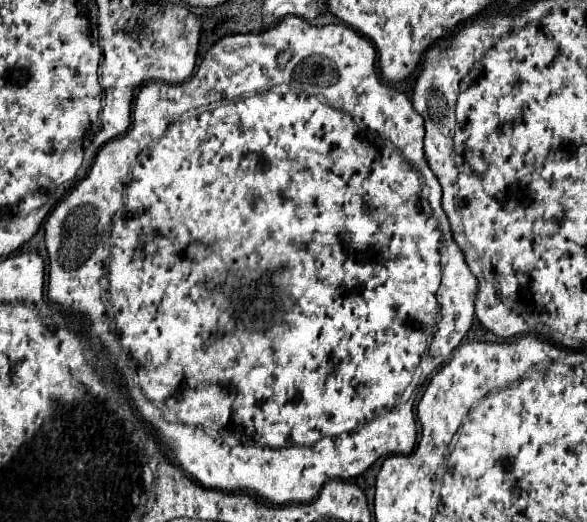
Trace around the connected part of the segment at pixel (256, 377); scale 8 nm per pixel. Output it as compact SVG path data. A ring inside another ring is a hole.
M285 16L277 26L269 28L265 32L259 32L259 34L231 34L227 38L221 38L219 42L215 42L207 50L207 54L205 54L199 70L189 80L185 80L185 82L181 82L177 86L175 84L167 84L167 82L147 82L139 90L137 100L135 100L135 110L133 110L133 122L131 122L129 130L123 136L119 136L115 140L109 140L99 150L99 154L97 154L97 158L95 158L89 174L77 184L77 188L71 190L71 194L65 200L61 200L55 206L55 210L45 220L45 244L47 244L47 252L49 252L49 300L55 306L59 306L63 310L69 310L75 316L81 316L85 322L89 322L89 334L91 334L91 338L95 336L95 338L101 340L101 344L105 344L107 352L111 354L112 363L119 371L122 380L124 378L124 384L128 391L131 392L131 396L133 396L139 412L143 414L143 418L153 424L153 428L157 430L163 446L167 446L167 450L171 450L171 454L177 460L177 464L187 474L191 474L197 482L201 482L205 488L227 490L227 492L237 492L237 490L239 492L249 492L253 496L259 496L259 500L265 498L263 502L269 502L273 506L277 506L277 504L301 504L301 502L311 502L319 494L319 490L323 488L323 484L327 480L333 480L333 478L339 478L339 480L355 478L355 476L363 474L377 458L381 458L385 454L409 454L415 448L415 442L417 442L417 424L415 424L415 418L413 418L415 416L413 414L413 402L415 402L419 387L437 368L441 368L451 358L451 352L459 346L459 342L463 340L463 336L467 334L467 330L473 324L473 316L475 316L475 312L473 312L473 298L475 298L475 292L477 292L477 278L471 274L461 248L453 240L449 220L447 220L447 216L445 216L445 212L441 208L441 186L439 186L439 180L435 178L435 174L431 172L431 168L427 166L427 160L425 160L425 154L423 154L423 134L425 134L425 130L423 130L423 118L421 118L421 114L415 112L411 100L403 92L391 88L389 84L385 84L379 78L379 74L375 70L375 56L377 54L375 54L373 44L367 38L363 38L359 32L355 32L353 28L349 28L345 24L331 24L331 26L317 28L317 26L309 26L305 20L301 20L297 16ZM107 234L109 234L109 244L111 244L111 258L109 260L107 260Z

